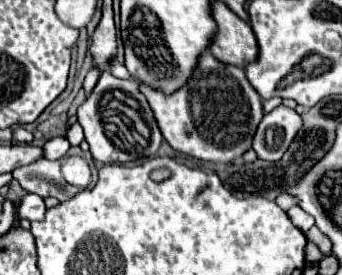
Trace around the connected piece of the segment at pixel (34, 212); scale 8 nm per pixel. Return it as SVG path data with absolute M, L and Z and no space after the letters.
M24 195L22 203L18 207L18 215L20 219L30 219L30 221L42 221L46 213L46 205L44 199L40 199L38 195Z

